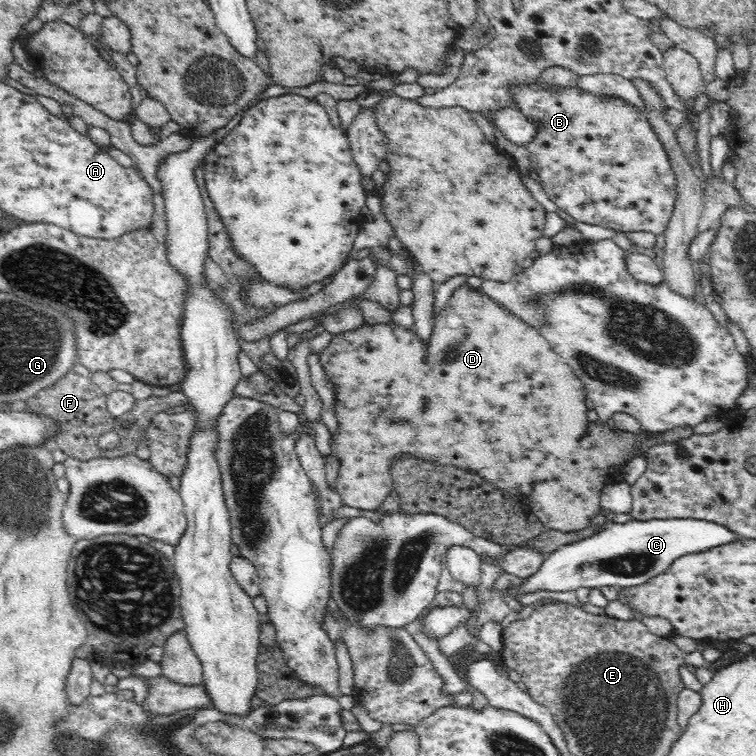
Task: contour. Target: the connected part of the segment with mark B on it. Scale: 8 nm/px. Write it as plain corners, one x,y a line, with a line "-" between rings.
518,83
510,88
510,96
512,107
529,118
537,130
527,148
530,170
538,172
543,189
565,216
570,212
574,214
576,223
600,226
624,234
650,232
660,239
664,237
676,212
678,186
672,186
676,180
674,166
650,120
646,120
645,110
624,99
598,95
576,86

